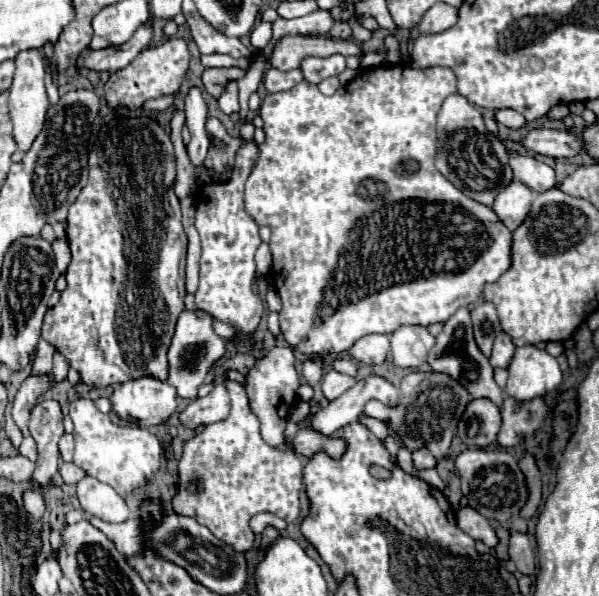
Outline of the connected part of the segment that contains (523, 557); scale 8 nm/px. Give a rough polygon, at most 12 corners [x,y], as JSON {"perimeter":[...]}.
{"perimeter":[[511,534],[509,556],[521,574],[535,572],[527,534]]}

